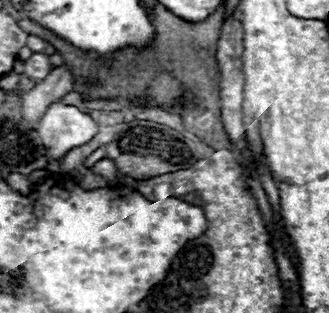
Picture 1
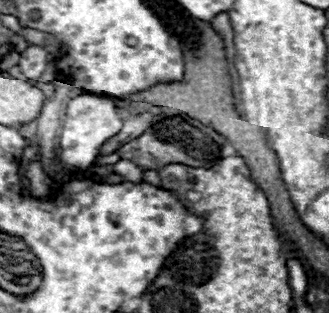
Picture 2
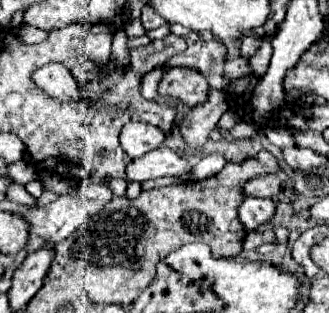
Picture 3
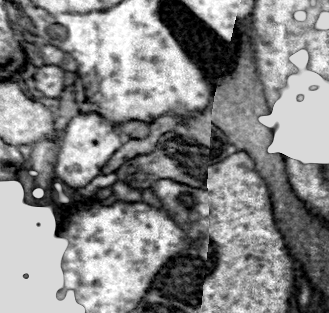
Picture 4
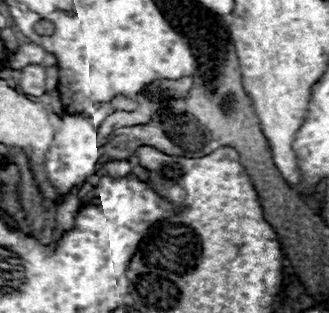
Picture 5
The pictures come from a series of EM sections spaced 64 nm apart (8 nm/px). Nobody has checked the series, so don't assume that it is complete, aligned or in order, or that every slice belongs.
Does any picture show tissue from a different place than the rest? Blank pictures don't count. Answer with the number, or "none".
3

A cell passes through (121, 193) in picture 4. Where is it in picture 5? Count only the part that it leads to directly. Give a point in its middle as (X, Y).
(116, 170)

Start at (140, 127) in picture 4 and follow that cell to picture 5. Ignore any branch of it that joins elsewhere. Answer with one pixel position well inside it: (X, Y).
(119, 104)

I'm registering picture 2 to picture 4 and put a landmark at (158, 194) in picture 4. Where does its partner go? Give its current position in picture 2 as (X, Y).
(158, 177)

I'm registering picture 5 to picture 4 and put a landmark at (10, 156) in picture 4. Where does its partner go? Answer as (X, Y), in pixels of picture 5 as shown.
(1, 153)

